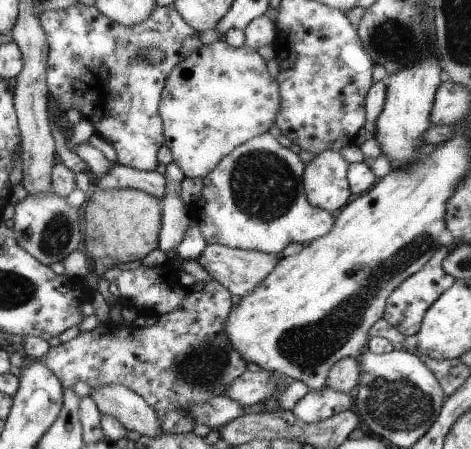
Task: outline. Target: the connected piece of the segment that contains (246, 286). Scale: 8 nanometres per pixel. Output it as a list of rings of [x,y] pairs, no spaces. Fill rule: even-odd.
[[[207,244],[198,262],[214,280],[220,281],[224,288],[231,289],[231,294],[244,298],[262,284],[262,281],[278,266],[280,259],[274,254],[260,251],[235,249],[221,244]]]

